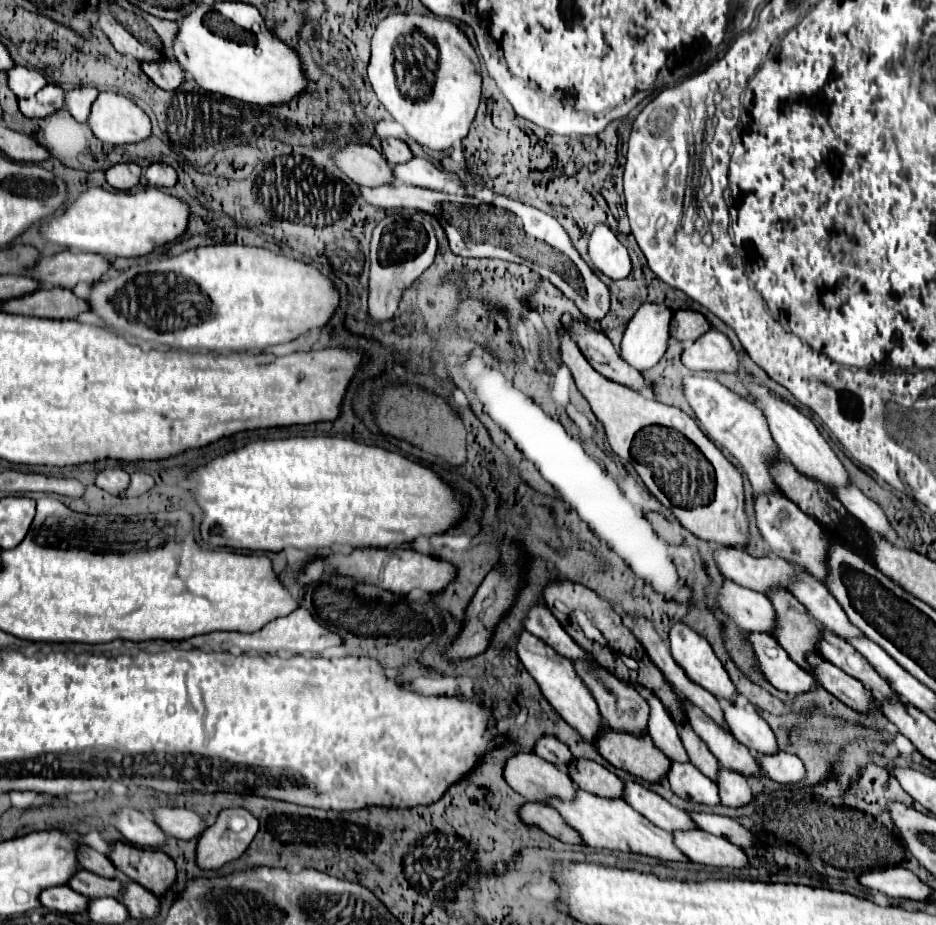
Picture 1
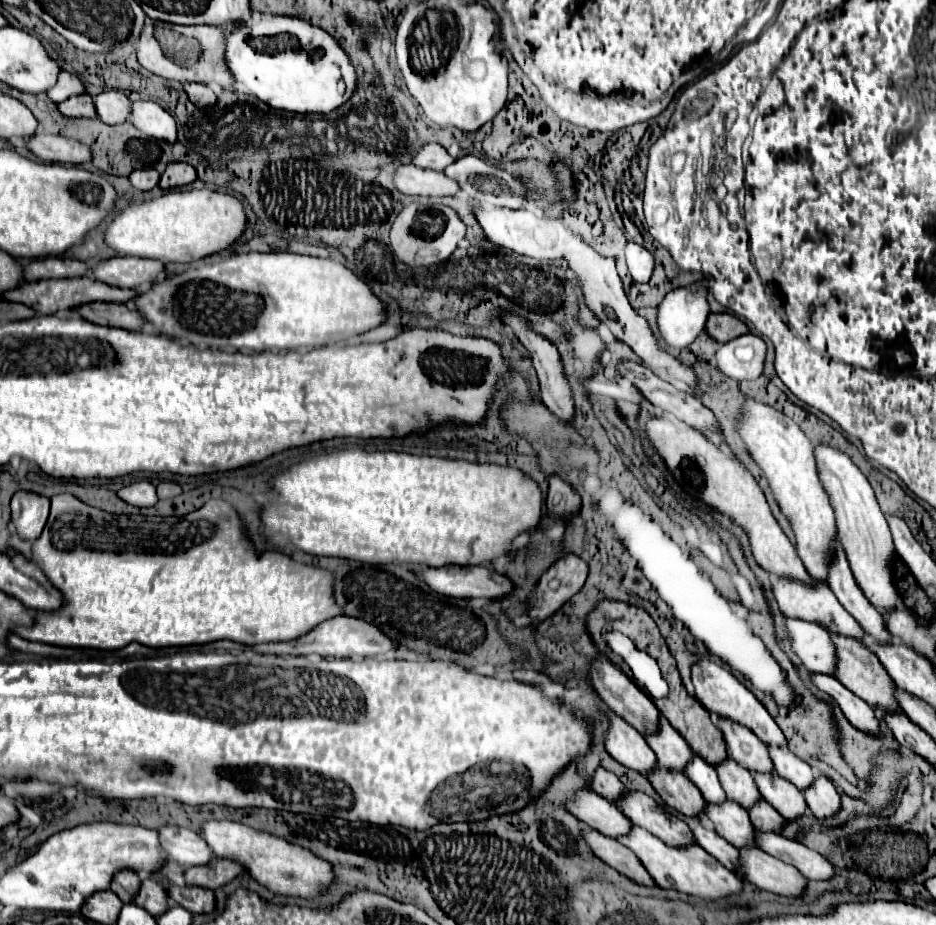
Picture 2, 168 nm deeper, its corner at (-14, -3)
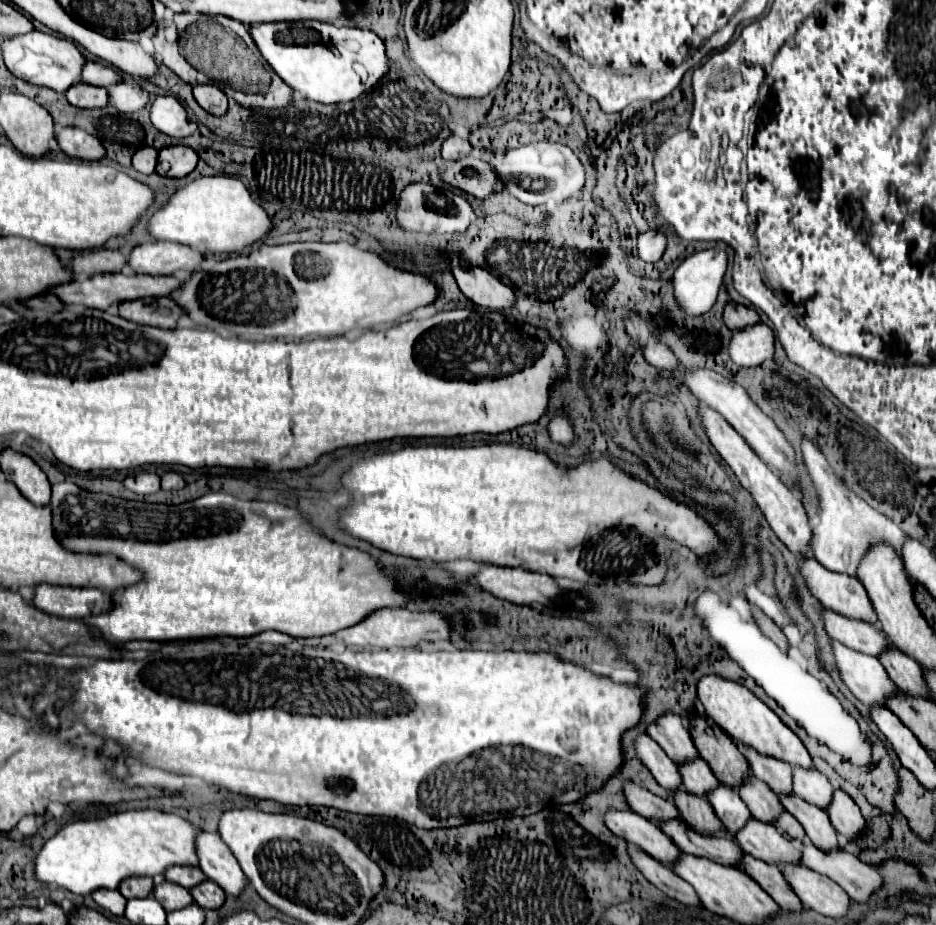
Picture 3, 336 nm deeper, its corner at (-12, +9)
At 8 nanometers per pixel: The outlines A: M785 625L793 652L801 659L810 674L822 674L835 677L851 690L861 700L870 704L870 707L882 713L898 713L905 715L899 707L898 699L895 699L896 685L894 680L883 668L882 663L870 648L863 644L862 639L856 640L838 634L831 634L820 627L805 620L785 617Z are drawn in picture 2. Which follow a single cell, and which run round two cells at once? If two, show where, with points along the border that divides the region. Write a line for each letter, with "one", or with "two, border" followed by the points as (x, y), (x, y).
A: two, border (831, 634), (831, 640), (836, 652), (835, 676)

